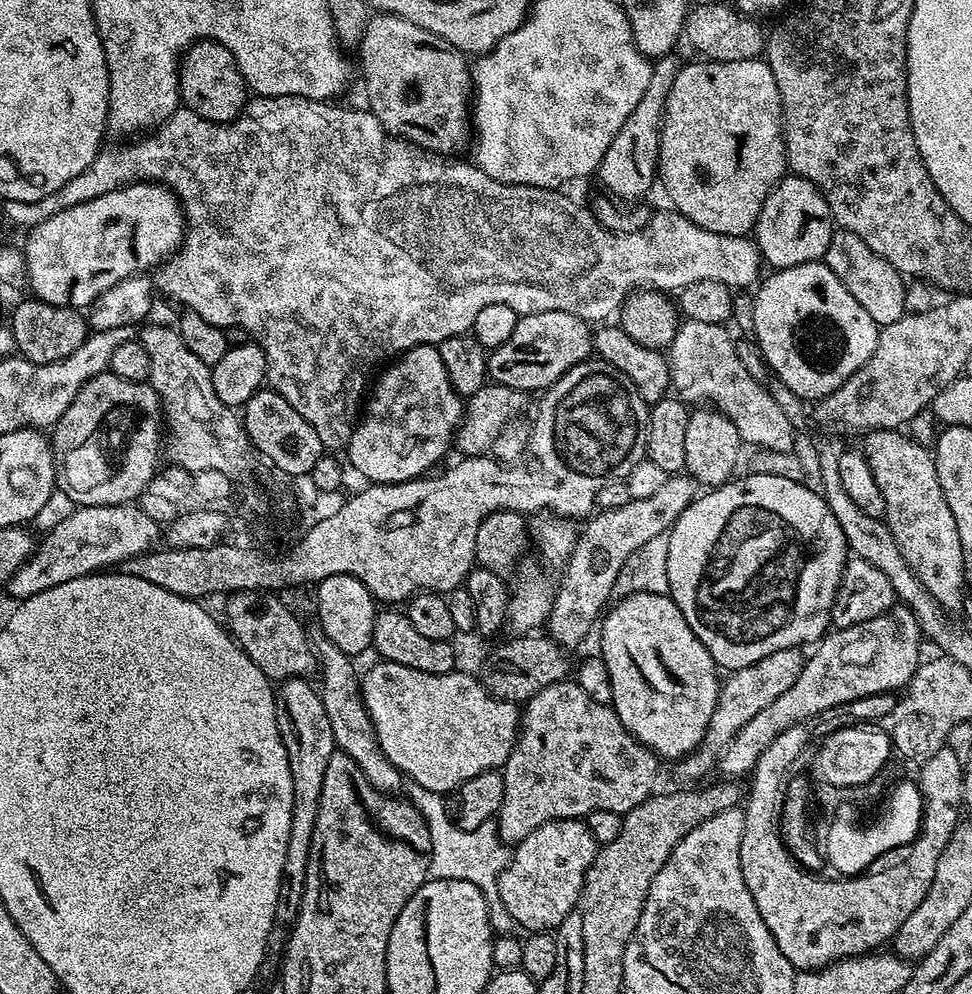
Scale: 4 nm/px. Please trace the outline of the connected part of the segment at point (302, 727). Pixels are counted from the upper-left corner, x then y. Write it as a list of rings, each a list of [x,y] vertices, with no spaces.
[[[296,676],[293,680],[283,681],[275,689],[275,693],[278,734],[282,734],[286,758],[290,758],[290,778],[294,778],[290,842],[286,842],[286,862],[282,862],[282,878],[276,907],[277,921],[288,926],[296,919],[304,893],[310,842],[318,818],[318,802],[322,798],[322,778],[326,778],[326,765],[330,762],[330,754],[334,754],[338,749],[334,742],[334,730],[330,730],[330,718],[326,718],[326,706],[322,706],[317,685],[311,679]]]

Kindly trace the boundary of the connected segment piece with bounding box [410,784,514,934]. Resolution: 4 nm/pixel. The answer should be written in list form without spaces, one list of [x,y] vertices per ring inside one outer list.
[[[412,784],[410,790],[411,803],[422,814],[422,818],[428,823],[430,830],[430,842],[432,843],[432,857],[428,867],[428,875],[433,880],[461,880],[462,882],[474,882],[478,890],[482,890],[482,898],[486,898],[488,917],[492,923],[493,933],[508,934],[513,931],[514,921],[511,914],[500,897],[498,882],[500,872],[510,859],[510,852],[501,843],[496,833],[495,823],[489,822],[478,826],[474,830],[462,830],[452,824],[448,817],[448,811],[444,808],[445,797],[438,792],[431,792],[422,786]]]

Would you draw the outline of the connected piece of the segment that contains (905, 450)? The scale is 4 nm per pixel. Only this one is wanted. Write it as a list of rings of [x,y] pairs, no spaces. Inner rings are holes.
[[[891,428],[869,431],[862,451],[874,470],[874,482],[882,490],[884,514],[892,514],[892,508],[945,508],[946,498],[942,486],[938,486],[938,470],[935,455],[925,445],[912,439],[911,435]]]

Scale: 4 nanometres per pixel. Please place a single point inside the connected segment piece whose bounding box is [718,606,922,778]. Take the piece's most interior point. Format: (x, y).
(881, 654)

